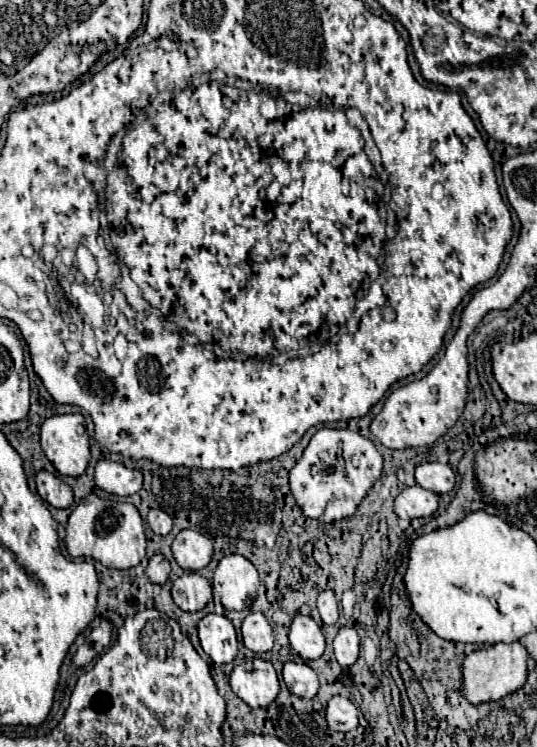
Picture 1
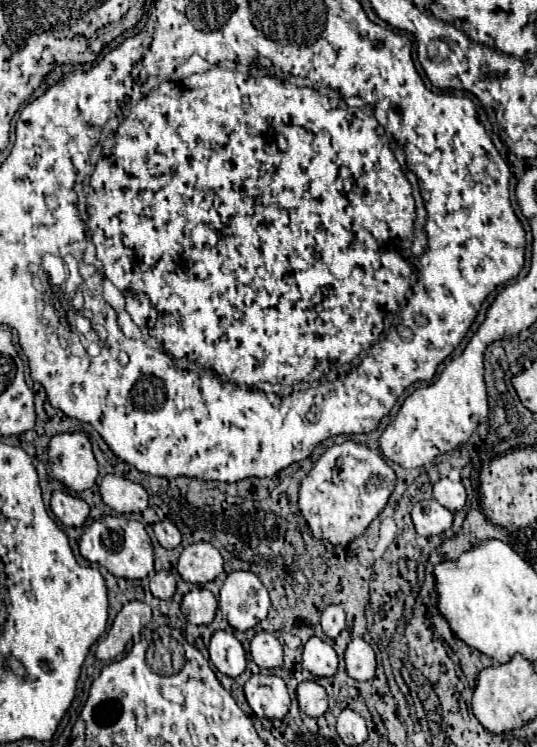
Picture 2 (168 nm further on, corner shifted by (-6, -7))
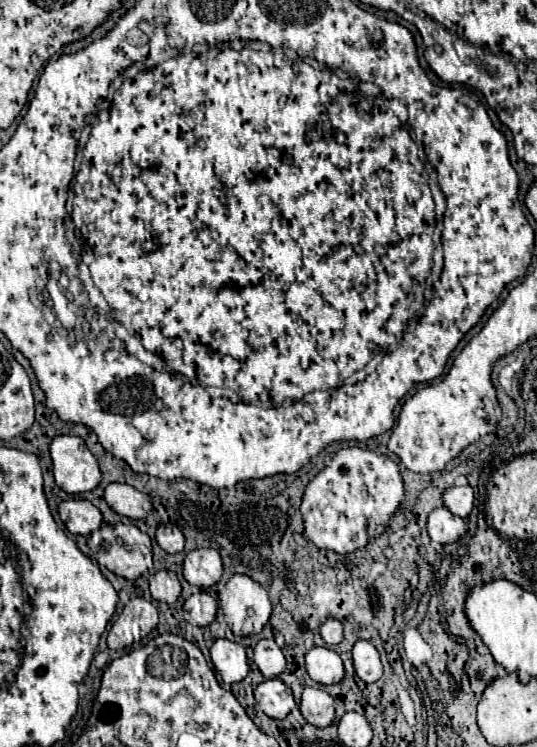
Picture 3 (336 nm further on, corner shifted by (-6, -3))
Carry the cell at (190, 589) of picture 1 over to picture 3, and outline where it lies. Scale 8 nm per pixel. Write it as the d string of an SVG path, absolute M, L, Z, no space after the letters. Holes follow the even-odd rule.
M199 590L195 594L191 594L185 604L183 604L183 610L185 610L185 620L193 626L207 626L215 620L215 612L217 612L217 600Z

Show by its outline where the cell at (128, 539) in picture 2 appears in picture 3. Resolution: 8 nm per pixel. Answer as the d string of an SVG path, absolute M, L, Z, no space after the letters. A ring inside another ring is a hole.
M103 524L99 530L89 534L87 546L91 550L91 556L111 570L117 576L123 576L127 580L139 578L143 572L151 568L151 538L141 532L135 524Z

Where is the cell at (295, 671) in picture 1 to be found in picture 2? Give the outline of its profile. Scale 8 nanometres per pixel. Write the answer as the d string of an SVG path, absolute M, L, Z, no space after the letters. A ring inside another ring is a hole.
M301 682L297 686L297 700L299 700L299 708L311 716L323 716L327 712L327 692L323 686L319 686L317 682Z

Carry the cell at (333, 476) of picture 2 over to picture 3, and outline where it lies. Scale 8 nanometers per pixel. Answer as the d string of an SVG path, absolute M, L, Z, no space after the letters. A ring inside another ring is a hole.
M357 446L341 448L305 488L301 502L305 536L317 548L339 554L353 552L365 546L369 538L375 538L385 530L401 500L403 480L397 464L391 458Z

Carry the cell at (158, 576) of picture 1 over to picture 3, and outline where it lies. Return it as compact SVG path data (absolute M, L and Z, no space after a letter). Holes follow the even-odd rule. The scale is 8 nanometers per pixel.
M159 570L155 576L151 576L149 586L151 586L153 600L157 600L157 602L173 604L181 594L181 584L179 584L175 572L169 572L169 570Z

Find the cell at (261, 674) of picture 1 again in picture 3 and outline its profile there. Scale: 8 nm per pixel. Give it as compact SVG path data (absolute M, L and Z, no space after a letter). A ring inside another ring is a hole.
M269 678L261 682L255 688L255 702L269 718L277 718L277 720L285 718L295 706L291 688L279 678Z

